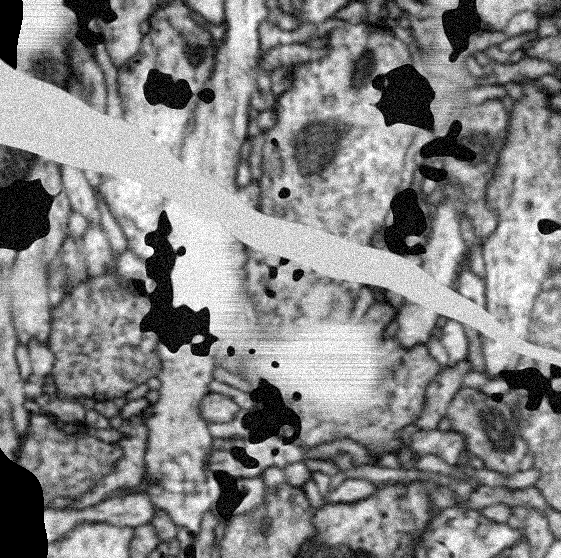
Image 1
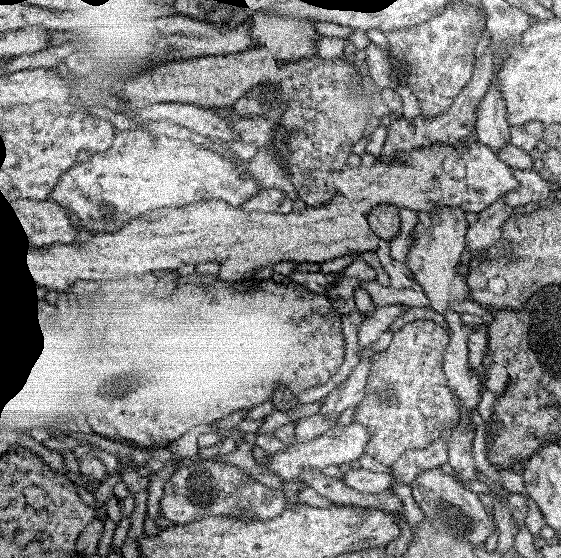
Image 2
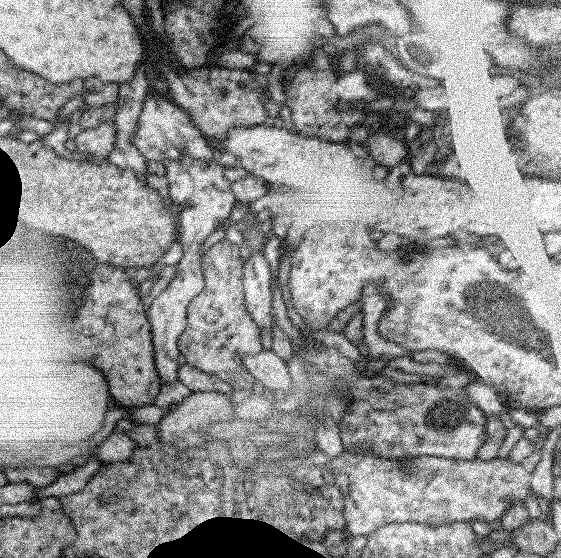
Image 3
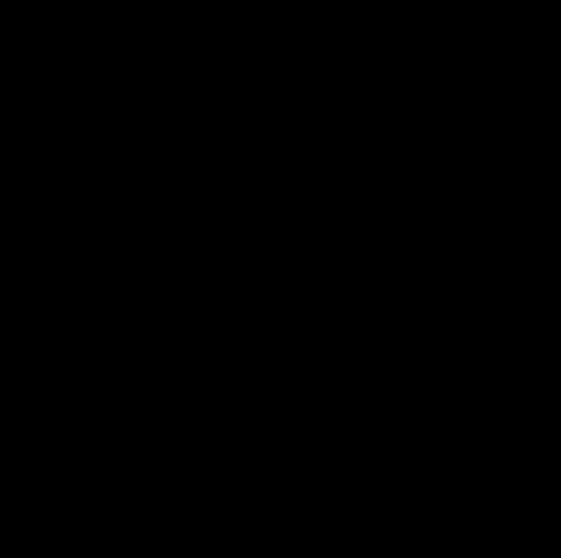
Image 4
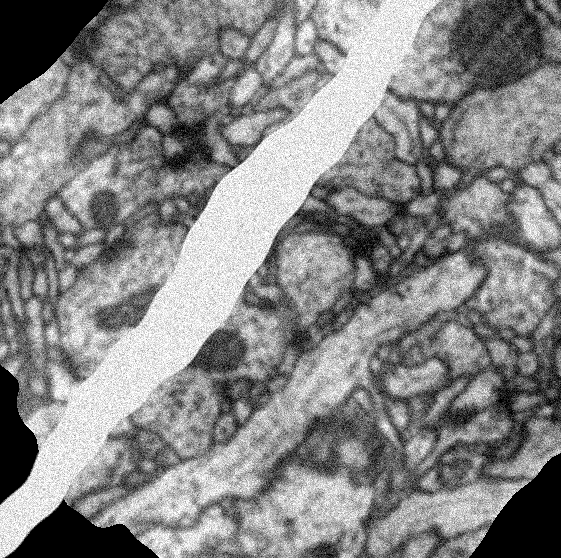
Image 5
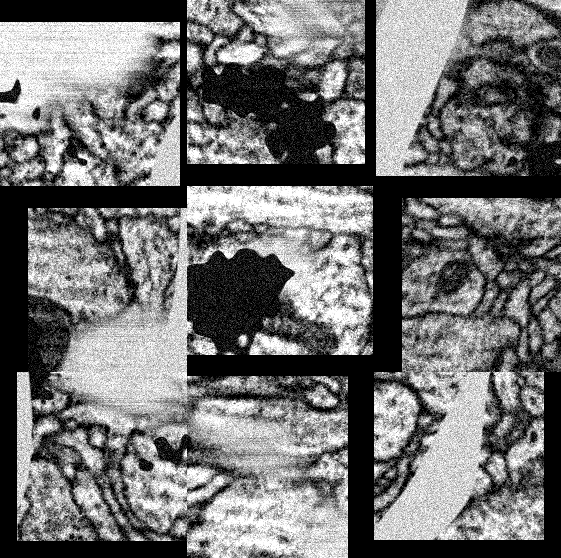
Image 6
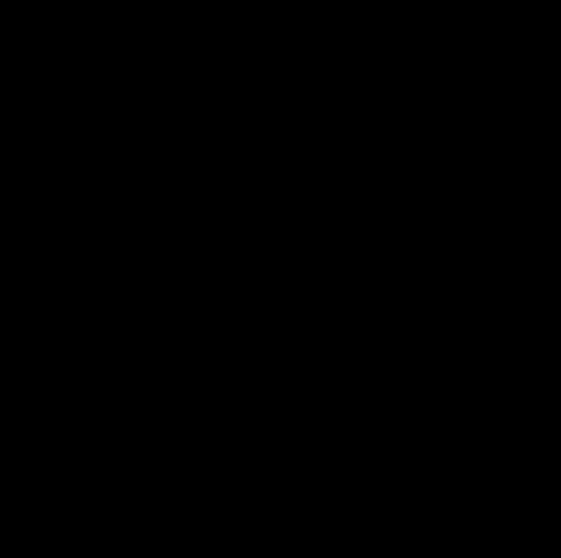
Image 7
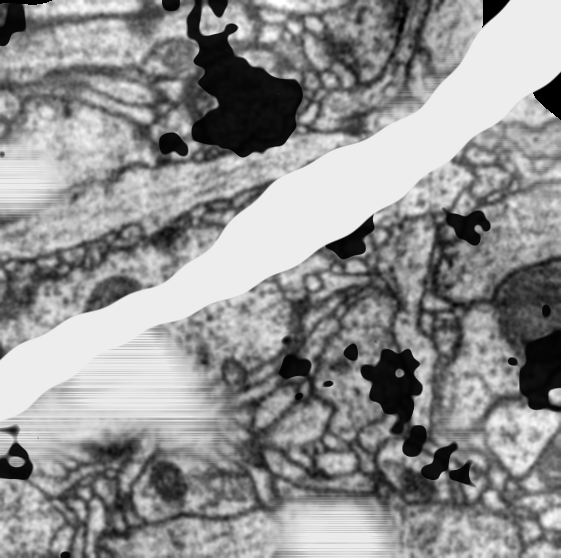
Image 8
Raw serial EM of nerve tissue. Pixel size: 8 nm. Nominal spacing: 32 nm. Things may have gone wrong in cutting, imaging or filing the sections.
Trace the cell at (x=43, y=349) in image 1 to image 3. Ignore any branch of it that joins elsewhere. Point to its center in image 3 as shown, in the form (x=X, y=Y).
(x=322, y=28)

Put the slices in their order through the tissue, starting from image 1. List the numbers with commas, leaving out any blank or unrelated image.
1, 2, 8, 6, 3, 5

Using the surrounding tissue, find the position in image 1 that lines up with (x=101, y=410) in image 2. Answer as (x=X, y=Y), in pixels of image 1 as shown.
(x=387, y=52)

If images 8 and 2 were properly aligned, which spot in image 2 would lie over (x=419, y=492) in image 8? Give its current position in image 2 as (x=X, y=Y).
(x=451, y=523)

